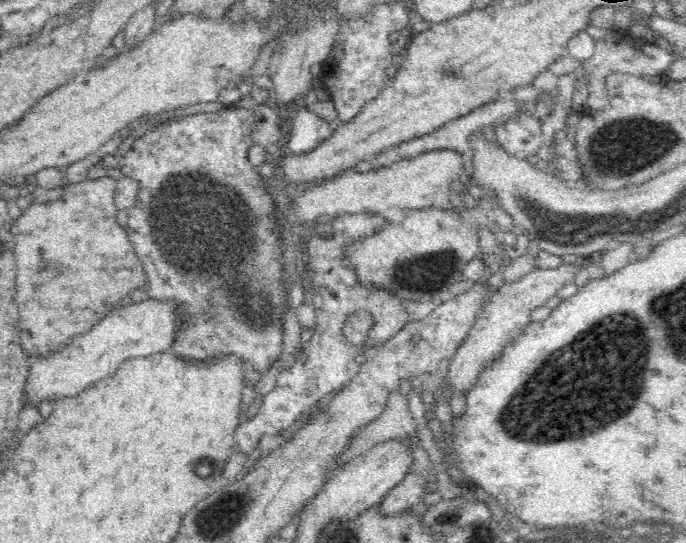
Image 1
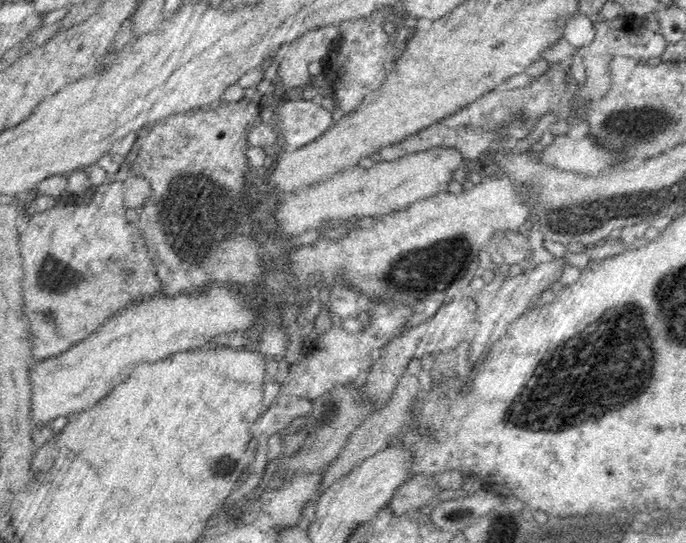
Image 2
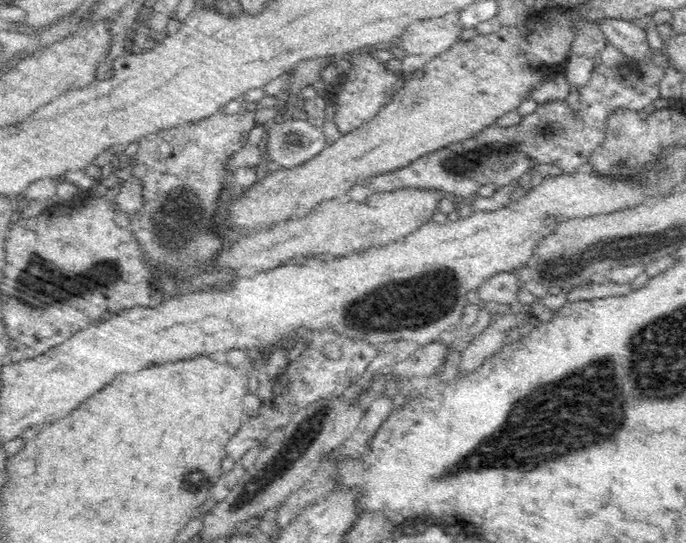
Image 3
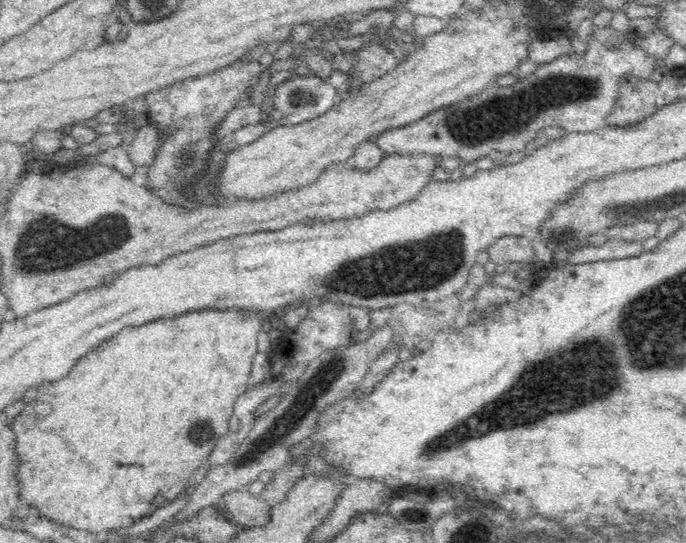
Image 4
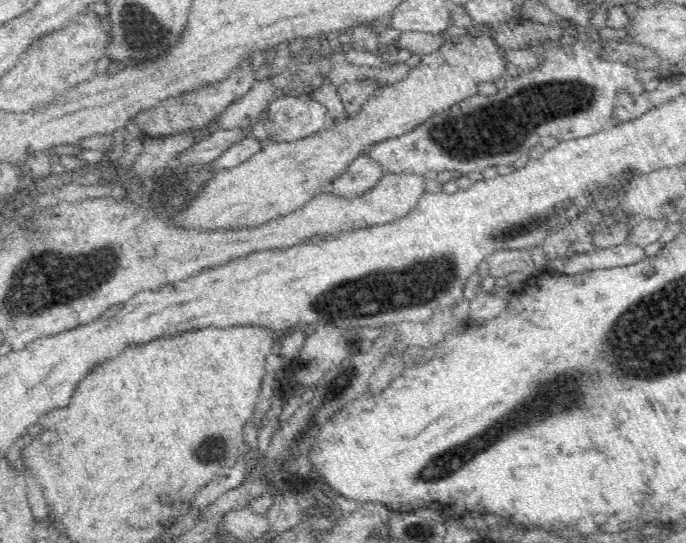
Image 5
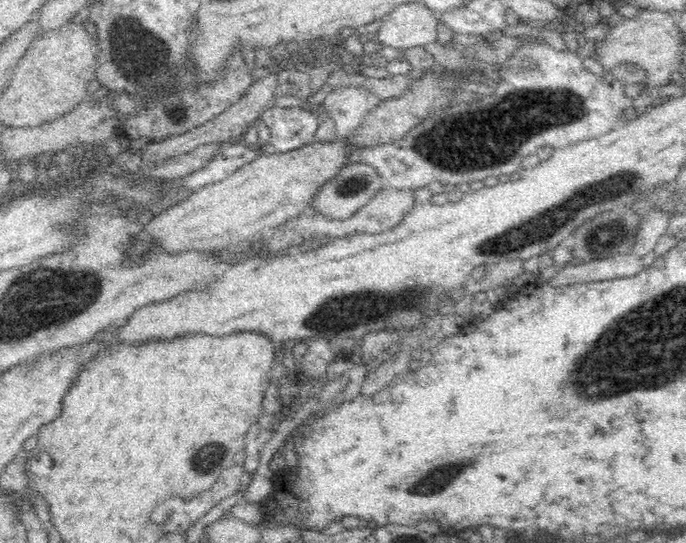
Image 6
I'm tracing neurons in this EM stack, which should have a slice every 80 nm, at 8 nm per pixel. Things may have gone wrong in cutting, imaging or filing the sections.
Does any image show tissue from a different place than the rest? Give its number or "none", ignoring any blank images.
none

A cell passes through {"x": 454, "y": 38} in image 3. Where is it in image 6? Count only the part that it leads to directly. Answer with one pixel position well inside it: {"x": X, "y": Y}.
{"x": 410, "y": 25}

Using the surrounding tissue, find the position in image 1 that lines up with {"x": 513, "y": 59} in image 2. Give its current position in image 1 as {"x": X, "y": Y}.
{"x": 513, "y": 70}

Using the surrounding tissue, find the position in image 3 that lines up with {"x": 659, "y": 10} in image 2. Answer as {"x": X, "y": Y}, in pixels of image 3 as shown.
{"x": 661, "y": 59}

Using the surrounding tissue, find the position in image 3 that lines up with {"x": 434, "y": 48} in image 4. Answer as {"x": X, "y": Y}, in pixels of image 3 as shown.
{"x": 425, "y": 87}

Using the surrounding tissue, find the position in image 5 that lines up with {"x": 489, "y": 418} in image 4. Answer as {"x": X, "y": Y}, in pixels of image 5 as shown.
{"x": 495, "y": 430}

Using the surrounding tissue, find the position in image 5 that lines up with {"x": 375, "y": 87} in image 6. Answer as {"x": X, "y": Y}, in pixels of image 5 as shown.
{"x": 383, "y": 75}

